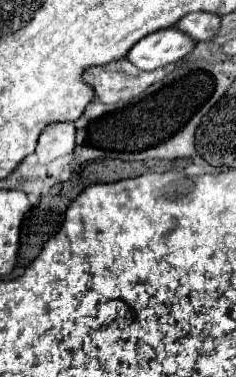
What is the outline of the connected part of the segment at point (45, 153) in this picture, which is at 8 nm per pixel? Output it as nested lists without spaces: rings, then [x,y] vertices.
[[[53,123],[41,131],[35,153],[41,163],[51,163],[53,159],[67,155],[73,149],[75,149],[75,125],[73,123]]]

